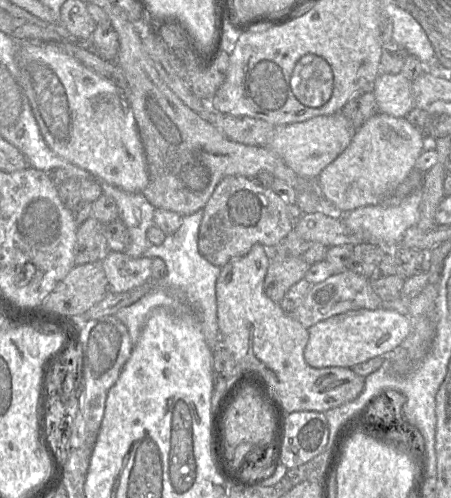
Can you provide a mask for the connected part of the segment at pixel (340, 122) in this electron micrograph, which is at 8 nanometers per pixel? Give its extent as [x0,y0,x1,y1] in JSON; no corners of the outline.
[267,112,358,179]

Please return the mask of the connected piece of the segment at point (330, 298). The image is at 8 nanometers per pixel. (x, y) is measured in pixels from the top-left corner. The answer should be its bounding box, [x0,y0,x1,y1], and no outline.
[287,270,408,329]

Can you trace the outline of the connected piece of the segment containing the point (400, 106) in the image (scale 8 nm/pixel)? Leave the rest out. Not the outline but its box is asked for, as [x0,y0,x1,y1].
[373,73,415,118]

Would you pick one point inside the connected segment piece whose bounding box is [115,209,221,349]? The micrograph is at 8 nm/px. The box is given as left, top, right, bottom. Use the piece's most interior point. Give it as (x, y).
(188, 289)

